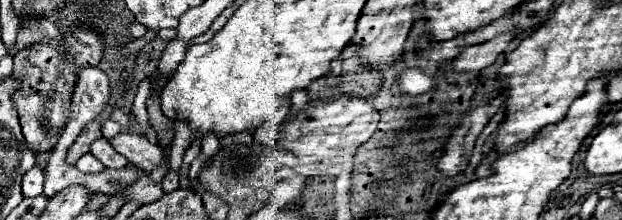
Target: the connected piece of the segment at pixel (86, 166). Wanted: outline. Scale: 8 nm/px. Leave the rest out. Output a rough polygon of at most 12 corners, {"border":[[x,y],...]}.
{"border":[[85,154],[75,166],[81,172],[105,168],[95,156]]}

